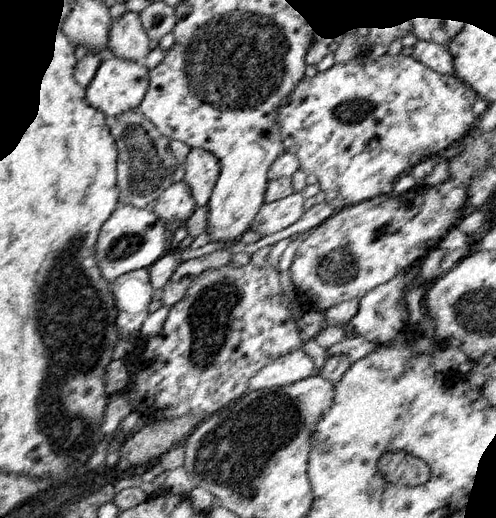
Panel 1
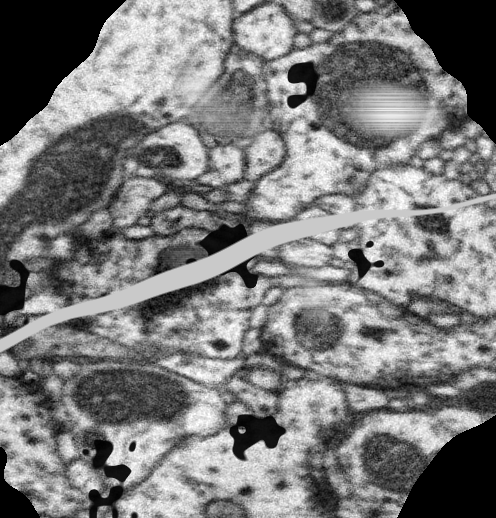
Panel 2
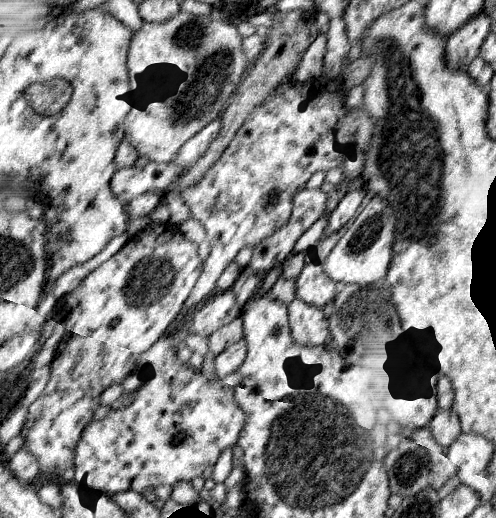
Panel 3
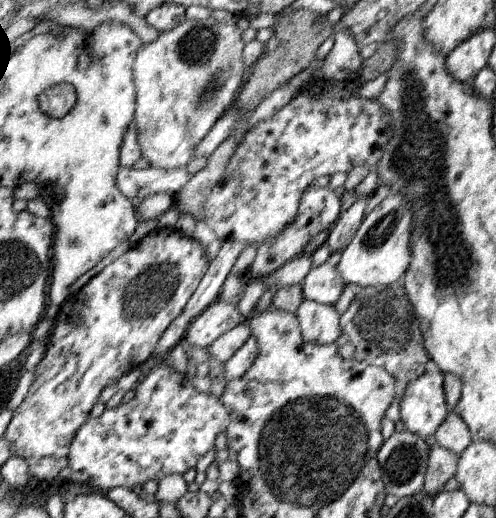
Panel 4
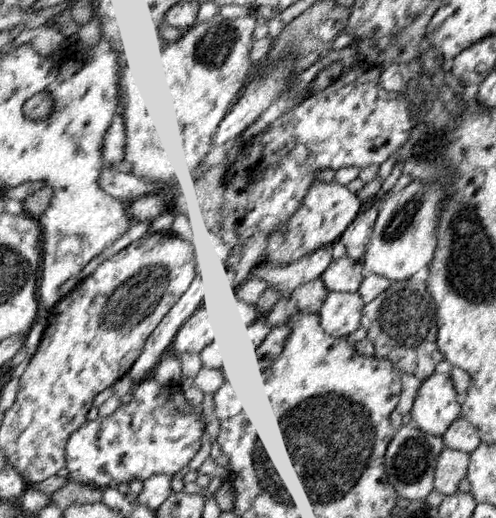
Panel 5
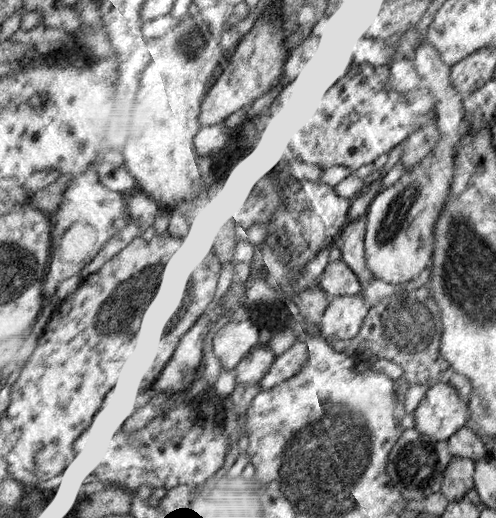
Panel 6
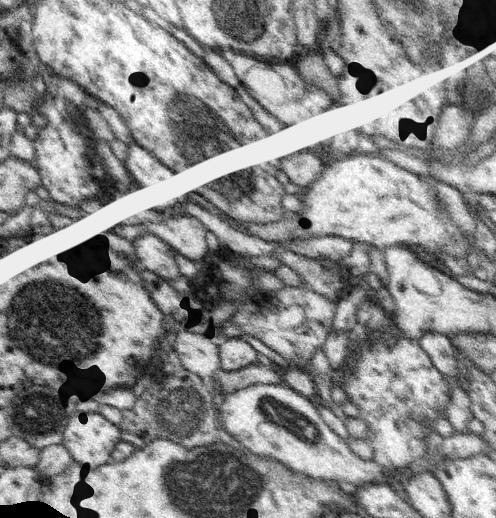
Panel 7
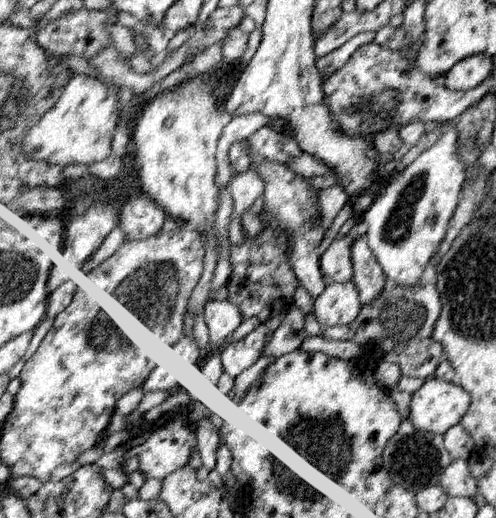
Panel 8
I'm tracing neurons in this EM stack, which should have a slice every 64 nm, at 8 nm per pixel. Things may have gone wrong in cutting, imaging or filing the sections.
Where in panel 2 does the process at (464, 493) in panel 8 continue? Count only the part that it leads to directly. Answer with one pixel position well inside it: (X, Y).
(298, 0)

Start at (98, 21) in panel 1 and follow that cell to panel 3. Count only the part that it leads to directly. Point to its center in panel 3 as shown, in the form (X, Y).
(468, 459)

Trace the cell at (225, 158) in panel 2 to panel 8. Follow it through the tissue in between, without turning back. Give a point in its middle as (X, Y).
(337, 263)

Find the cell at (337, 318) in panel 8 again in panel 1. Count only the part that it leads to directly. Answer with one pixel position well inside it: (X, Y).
(200, 168)

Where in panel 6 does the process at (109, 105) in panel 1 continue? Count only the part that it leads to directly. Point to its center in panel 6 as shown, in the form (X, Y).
(441, 414)

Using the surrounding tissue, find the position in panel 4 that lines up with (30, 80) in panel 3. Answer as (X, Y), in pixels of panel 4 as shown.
(37, 83)

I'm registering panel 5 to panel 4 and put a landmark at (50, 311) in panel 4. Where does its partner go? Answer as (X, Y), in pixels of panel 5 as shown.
(43, 313)

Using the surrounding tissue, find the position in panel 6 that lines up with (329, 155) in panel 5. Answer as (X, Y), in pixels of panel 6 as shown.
(323, 157)

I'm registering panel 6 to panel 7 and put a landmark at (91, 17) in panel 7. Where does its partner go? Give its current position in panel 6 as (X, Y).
(27, 421)

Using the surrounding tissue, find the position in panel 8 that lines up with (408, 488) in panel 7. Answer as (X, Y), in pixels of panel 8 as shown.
(461, 89)

